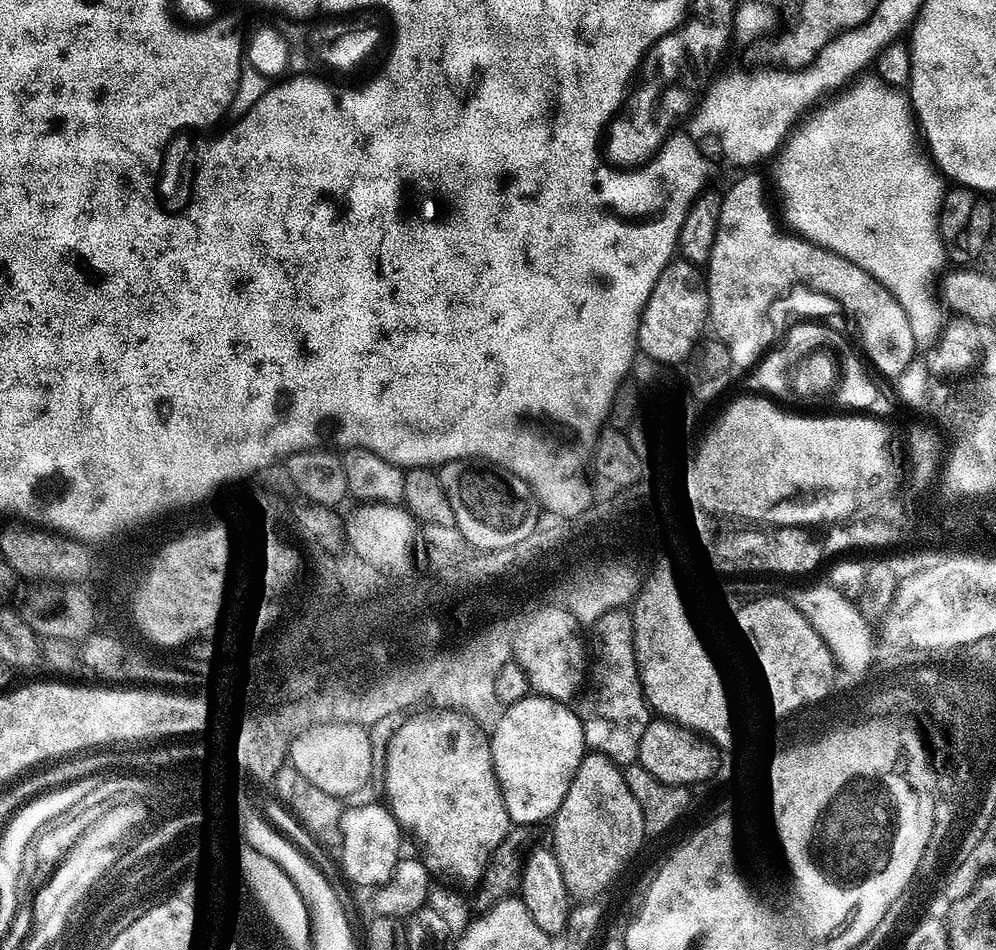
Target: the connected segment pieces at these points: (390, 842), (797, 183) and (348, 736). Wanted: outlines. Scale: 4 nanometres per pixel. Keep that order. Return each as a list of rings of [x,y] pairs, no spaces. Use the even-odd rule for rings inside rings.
[[[356,804],[341,811],[342,846],[338,853],[344,876],[352,884],[375,890],[391,881],[396,864],[402,859],[400,852],[400,823],[392,817],[392,809],[380,804]]]
[[[868,74],[853,79],[844,88],[846,89],[845,92],[842,92],[843,90],[837,91],[835,93],[837,96],[833,100],[826,101],[824,108],[810,113],[804,121],[801,119],[788,132],[783,143],[780,144],[774,156],[776,165],[772,168],[772,176],[776,179],[776,192],[780,195],[780,212],[784,215],[785,222],[793,228],[791,231],[797,237],[809,240],[811,244],[817,244],[820,248],[825,248],[827,252],[833,252],[850,262],[854,262],[854,266],[866,270],[866,274],[874,277],[896,299],[898,306],[905,312],[910,324],[910,334],[913,335],[917,345],[936,344],[944,332],[942,330],[944,328],[945,309],[942,307],[942,300],[937,289],[935,292],[932,287],[935,284],[937,287],[938,277],[945,271],[944,264],[946,265],[944,243],[940,237],[940,207],[944,201],[946,180],[940,169],[933,164],[931,155],[922,143],[922,136],[918,131],[916,118],[912,111],[912,102],[907,91],[901,90],[895,84],[888,84],[875,74],[866,75]]]
[[[333,720],[317,723],[301,736],[299,733],[291,742],[290,764],[296,767],[295,775],[337,798],[358,795],[372,776],[372,740],[368,737],[369,729]]]

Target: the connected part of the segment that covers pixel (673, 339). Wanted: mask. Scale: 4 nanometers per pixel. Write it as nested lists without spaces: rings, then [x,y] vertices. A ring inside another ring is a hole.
[[[673,258],[658,274],[654,290],[640,315],[636,331],[639,351],[657,365],[676,364],[687,361],[689,354],[701,339],[700,331],[706,328],[708,318],[708,286],[706,276],[697,265],[683,258]]]

